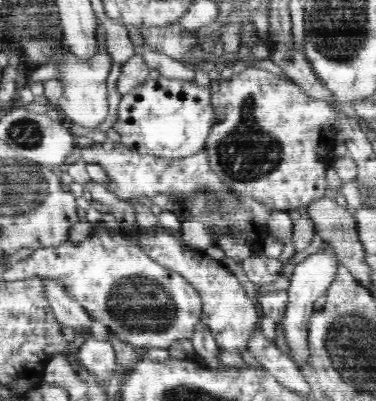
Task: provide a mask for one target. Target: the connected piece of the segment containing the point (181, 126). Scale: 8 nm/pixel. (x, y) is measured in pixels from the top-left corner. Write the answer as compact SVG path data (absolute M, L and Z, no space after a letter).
M158 77L157 80L146 79L146 82L130 89L123 94L118 106L118 120L114 122L114 133L118 135L118 143L126 149L138 152L138 155L162 157L168 161L177 161L200 153L207 144L207 139L213 125L217 123L213 102L208 90L202 90L196 81L176 80L174 78Z

